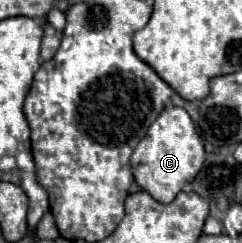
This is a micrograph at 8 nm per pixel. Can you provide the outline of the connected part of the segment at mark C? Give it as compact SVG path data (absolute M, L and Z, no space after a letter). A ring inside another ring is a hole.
M167 107L149 127L147 135L139 141L131 155L131 169L137 185L159 203L171 203L181 187L195 179L205 163L203 141L197 135L195 123L181 107Z

